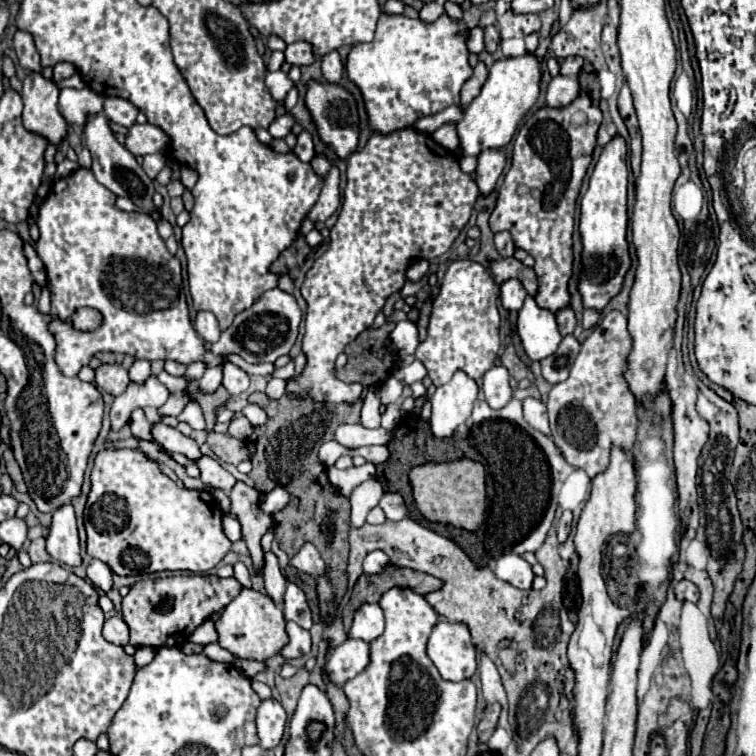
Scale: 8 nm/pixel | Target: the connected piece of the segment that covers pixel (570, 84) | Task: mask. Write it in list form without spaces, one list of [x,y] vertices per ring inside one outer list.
[[[555,76],[547,86],[547,104],[553,108],[567,106],[579,94],[579,82],[575,76]]]

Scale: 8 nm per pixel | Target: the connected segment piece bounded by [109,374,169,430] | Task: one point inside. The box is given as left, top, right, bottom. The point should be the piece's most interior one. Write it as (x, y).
(151, 392)

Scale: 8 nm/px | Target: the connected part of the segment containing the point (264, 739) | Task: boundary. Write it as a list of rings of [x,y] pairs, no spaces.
[[[265,700],[259,706],[257,712],[257,734],[261,738],[261,746],[265,750],[275,748],[281,744],[283,738],[283,730],[285,730],[285,710],[277,700]]]

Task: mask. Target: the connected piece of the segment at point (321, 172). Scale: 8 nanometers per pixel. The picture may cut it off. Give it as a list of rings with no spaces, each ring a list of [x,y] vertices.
[[[316,154],[311,161],[311,167],[313,168],[314,172],[323,179],[325,178],[325,174],[327,174],[327,170],[329,170],[329,166],[331,166],[331,164],[327,162],[327,158],[320,154]]]

